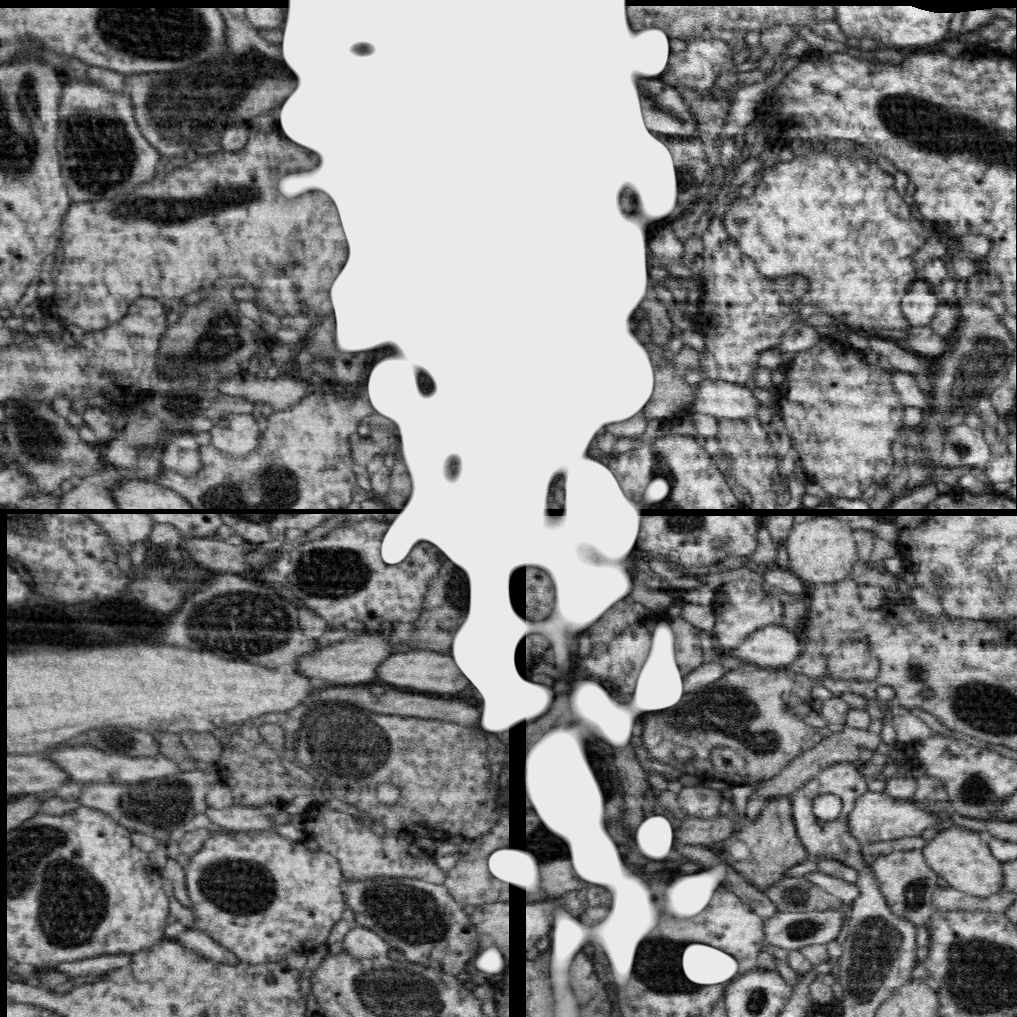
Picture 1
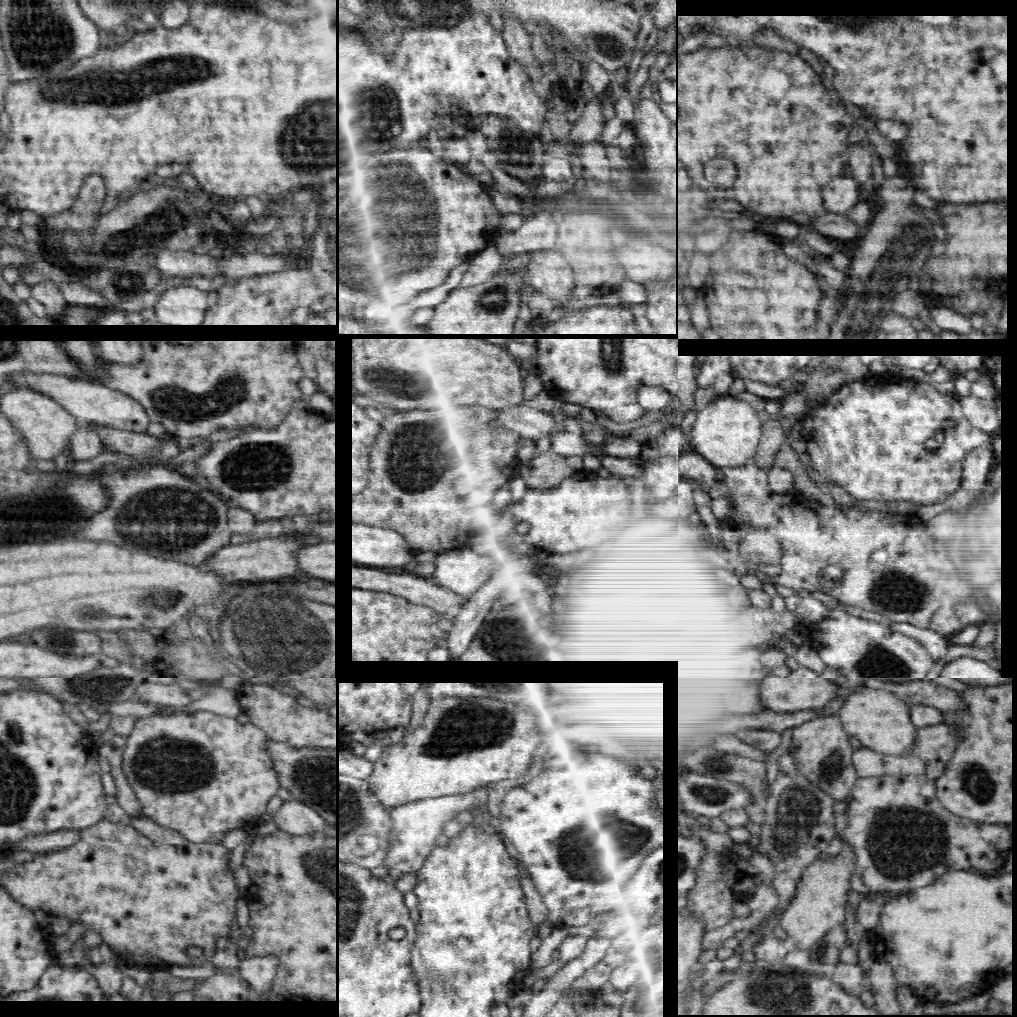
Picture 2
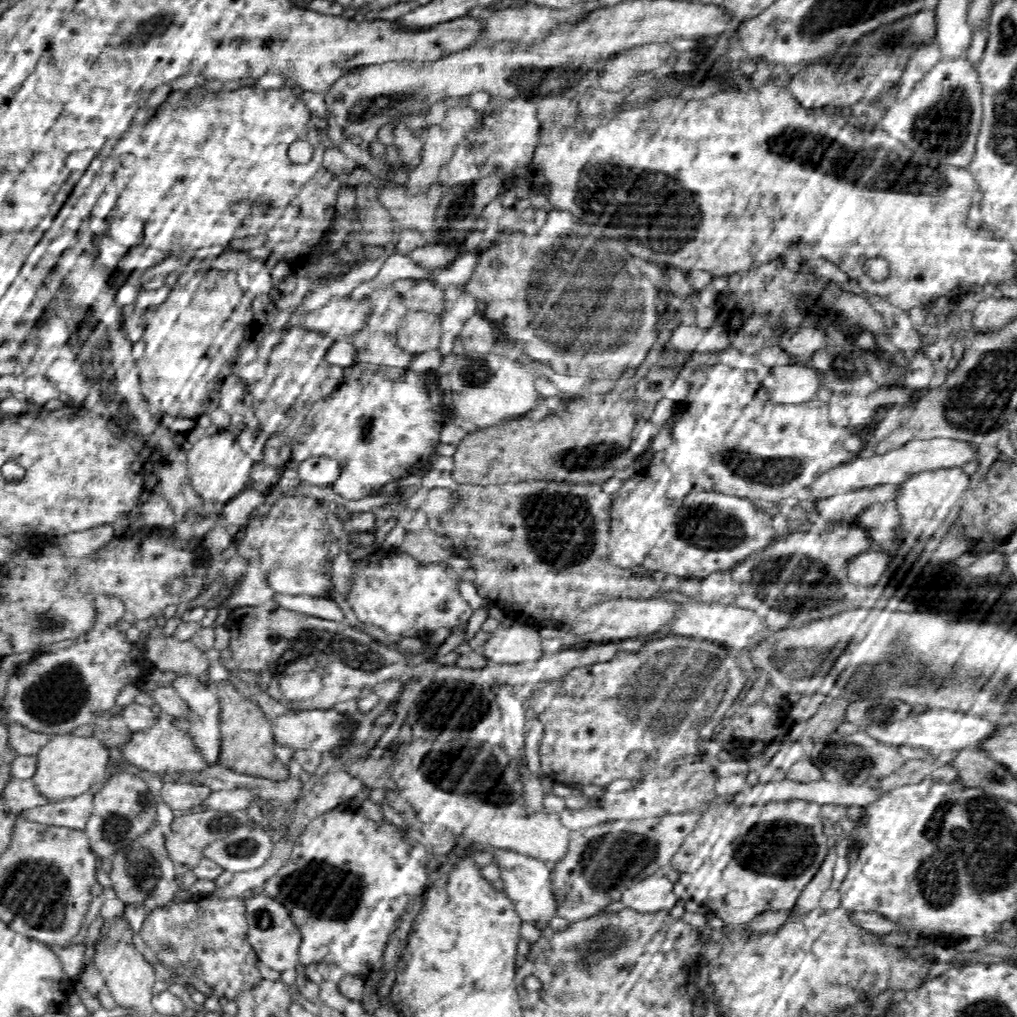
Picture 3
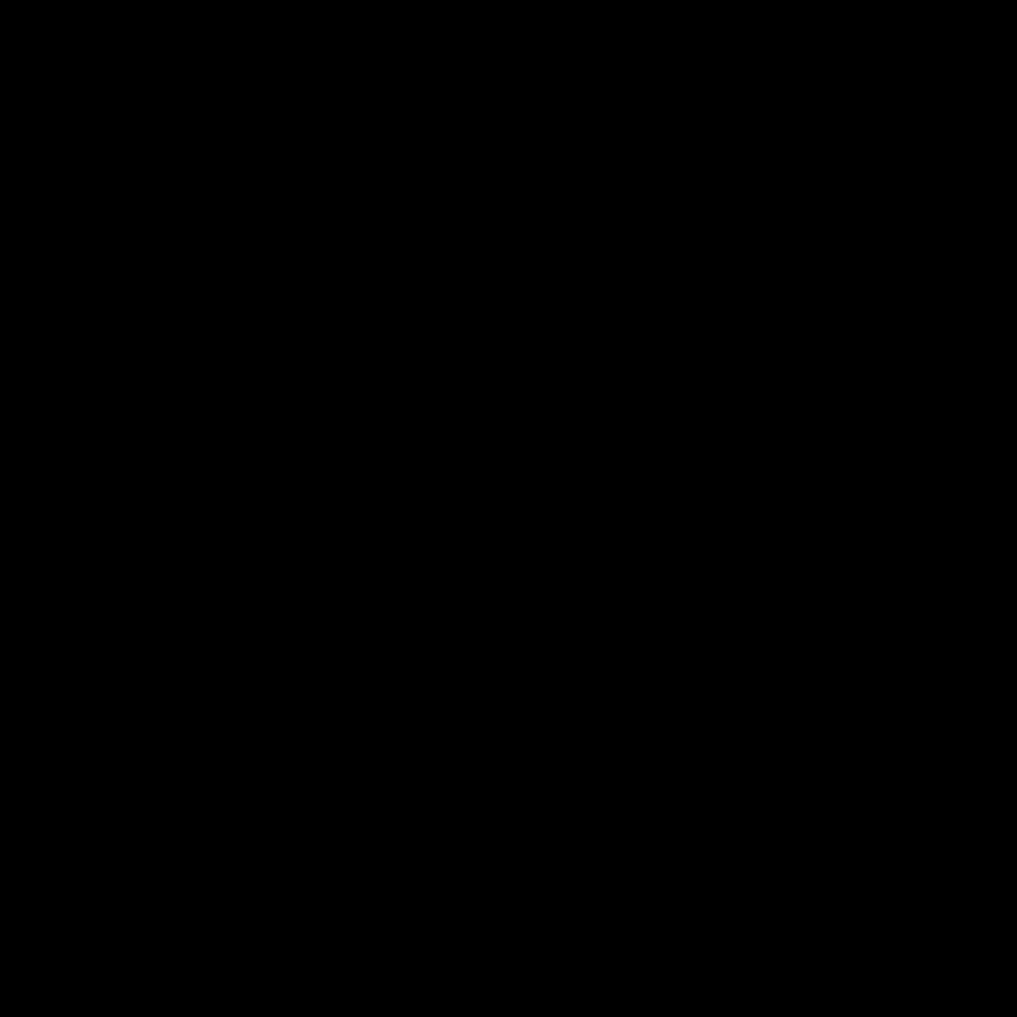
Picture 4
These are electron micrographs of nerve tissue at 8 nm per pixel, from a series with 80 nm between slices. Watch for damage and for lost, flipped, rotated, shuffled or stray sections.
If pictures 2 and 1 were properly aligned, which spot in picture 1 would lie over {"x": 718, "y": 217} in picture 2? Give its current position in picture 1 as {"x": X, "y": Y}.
{"x": 793, "y": 333}

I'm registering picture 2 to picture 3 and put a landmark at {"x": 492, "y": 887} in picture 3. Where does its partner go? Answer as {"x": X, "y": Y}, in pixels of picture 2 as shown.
{"x": 440, "y": 841}

